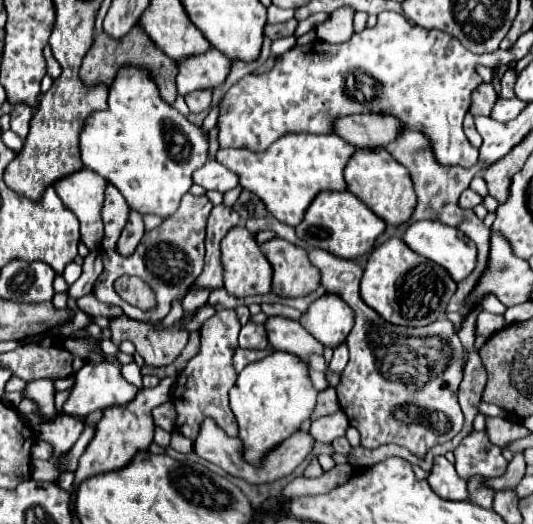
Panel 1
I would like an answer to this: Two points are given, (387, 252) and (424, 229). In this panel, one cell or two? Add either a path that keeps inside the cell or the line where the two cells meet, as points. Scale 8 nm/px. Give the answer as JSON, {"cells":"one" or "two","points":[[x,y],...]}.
{"cells":"two","points":[[402,238],[403,242],[413,252],[442,266],[457,283]]}

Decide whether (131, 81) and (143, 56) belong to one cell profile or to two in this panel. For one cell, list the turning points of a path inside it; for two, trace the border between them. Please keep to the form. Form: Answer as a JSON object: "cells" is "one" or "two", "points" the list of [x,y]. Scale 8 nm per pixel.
{"cells":"two","points":[[112,85],[118,73],[126,67],[136,67],[137,70],[144,70],[145,74],[148,74],[149,78],[152,79],[152,83]]}

